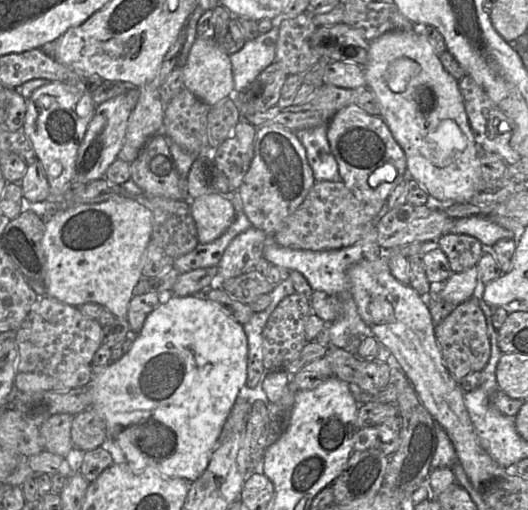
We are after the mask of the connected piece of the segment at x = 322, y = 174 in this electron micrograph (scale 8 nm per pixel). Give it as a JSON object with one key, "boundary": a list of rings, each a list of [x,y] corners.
{"boundary":[[[327,124],[299,130],[296,136],[306,150],[306,157],[317,182],[341,180],[338,163],[327,138]]]}

